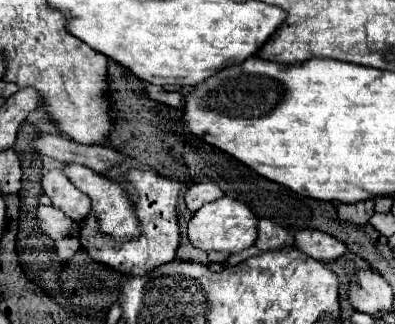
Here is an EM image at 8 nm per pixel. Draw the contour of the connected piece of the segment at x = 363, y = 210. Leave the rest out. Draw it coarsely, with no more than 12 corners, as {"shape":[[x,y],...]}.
{"shape":[[373,201],[339,205],[339,219],[365,225],[375,211]]}

